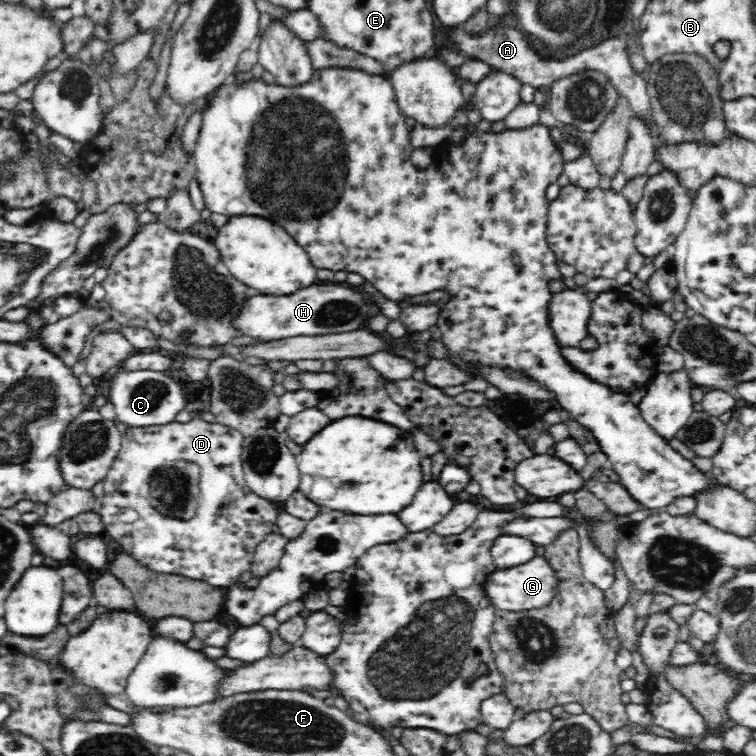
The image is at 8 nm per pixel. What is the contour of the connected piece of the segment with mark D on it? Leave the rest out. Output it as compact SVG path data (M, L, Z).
M192 417L192 420L186 424L175 421L171 424L154 427L128 429L123 435L122 449L105 477L104 494L97 509L98 514L102 517L105 531L114 540L120 542L123 549L130 552L133 558L140 560L144 566L148 566L154 572L166 572L166 574L178 574L194 580L204 580L216 588L228 587L230 584L238 582L246 570L251 570L255 550L262 539L272 533L277 521L276 516L278 516L278 508L274 506L275 502L256 494L247 486L242 462L244 438L235 428L224 427L217 423L210 424L196 417Z

